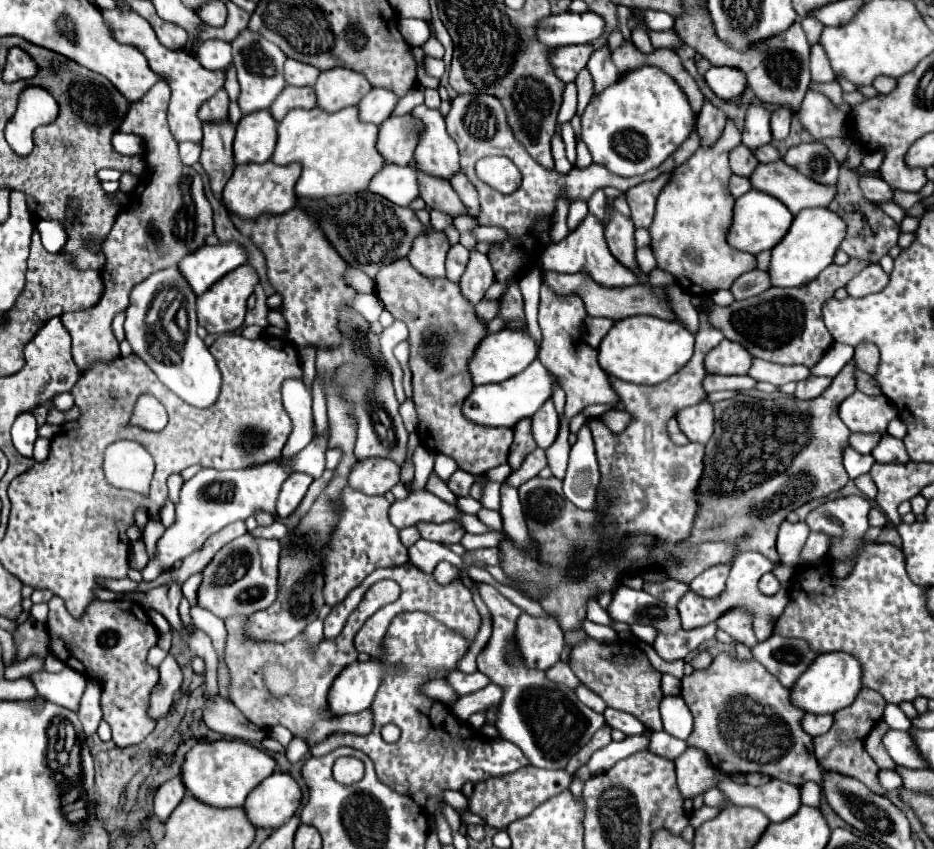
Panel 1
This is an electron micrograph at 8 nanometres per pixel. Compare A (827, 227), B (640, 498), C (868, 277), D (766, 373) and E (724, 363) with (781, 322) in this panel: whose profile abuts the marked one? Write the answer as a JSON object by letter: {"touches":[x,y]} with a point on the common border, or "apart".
{"A":{"touches":[806,283]},"B":{"touches":[712,325]},"C":{"touches":[856,274]},"D":{"touches":[782,364]},"E":{"touches":[740,344]}}

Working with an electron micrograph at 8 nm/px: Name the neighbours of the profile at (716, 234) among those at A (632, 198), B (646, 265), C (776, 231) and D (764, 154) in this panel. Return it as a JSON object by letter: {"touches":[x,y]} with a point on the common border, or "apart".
{"A":{"touches":[657,198]},"B":{"touches":[653,254]},"C":{"touches":[728,229]},"D":"apart"}

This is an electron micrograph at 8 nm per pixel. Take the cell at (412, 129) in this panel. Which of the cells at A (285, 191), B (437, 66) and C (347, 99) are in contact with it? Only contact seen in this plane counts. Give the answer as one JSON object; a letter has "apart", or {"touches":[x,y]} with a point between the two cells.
{"A":"apart","B":"apart","C":"apart"}

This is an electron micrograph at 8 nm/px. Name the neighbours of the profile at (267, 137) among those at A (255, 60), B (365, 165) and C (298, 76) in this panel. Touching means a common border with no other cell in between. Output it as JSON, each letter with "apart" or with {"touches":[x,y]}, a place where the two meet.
{"A":{"touches":[255,112]},"B":{"touches":[276,140]},"C":"apart"}

